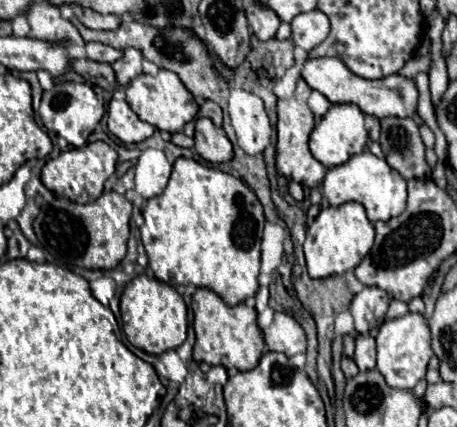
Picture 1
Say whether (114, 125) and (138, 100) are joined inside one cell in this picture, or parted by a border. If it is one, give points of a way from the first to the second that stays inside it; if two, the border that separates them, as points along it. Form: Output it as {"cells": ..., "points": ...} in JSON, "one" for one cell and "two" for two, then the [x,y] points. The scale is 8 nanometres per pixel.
{"cells":"two","points":[[125,99],[142,121],[150,123],[157,130]]}

